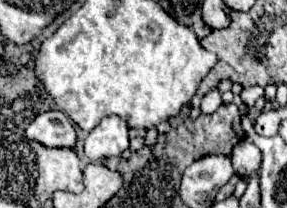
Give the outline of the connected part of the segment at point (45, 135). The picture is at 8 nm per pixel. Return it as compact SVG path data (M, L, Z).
M46 111L38 115L26 129L26 137L46 147L74 147L74 123L62 111Z

